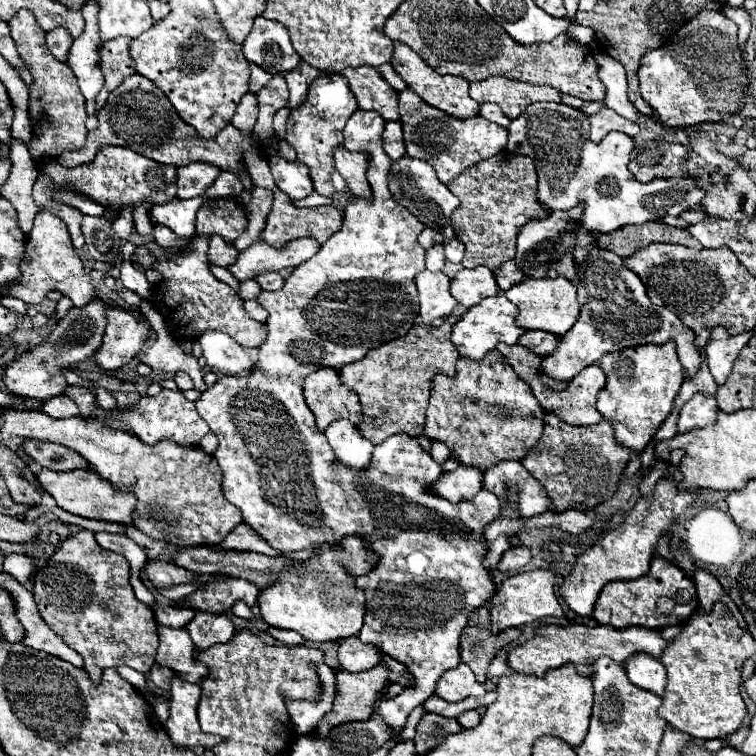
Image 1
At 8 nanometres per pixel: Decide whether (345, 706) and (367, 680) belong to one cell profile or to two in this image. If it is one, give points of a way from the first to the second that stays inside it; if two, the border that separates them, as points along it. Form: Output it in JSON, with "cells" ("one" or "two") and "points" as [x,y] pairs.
{"cells":"one","points":[[356,693]]}

